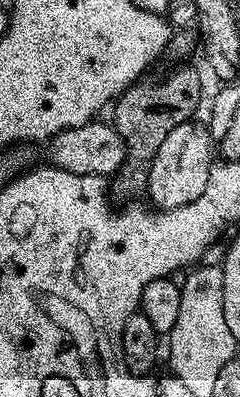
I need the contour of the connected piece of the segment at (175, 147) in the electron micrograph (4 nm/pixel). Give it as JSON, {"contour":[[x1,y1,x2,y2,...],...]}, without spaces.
{"contour":[[191,119,172,127,168,135,162,138,160,147,150,164,150,174,146,176,145,192,155,201,159,210,184,207,184,203,192,203,200,191,204,191,204,183,208,183,208,175,212,158,210,130,205,124,197,125,197,120]]}

